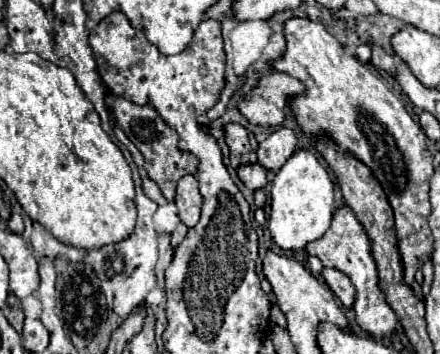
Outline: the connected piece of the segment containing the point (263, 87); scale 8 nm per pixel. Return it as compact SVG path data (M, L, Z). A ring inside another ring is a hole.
M284 72L262 76L250 98L240 102L240 112L250 124L280 126L286 118L286 106L292 98L304 94L304 84Z

